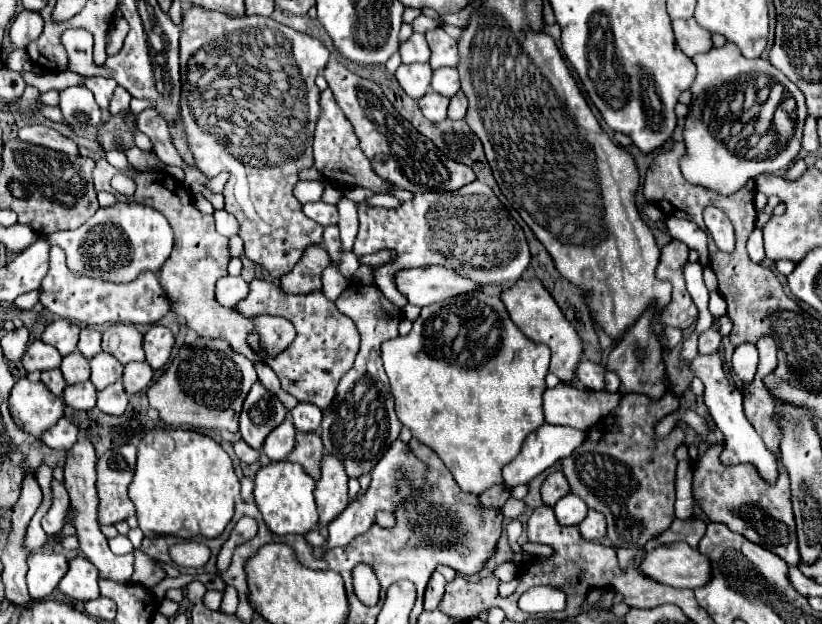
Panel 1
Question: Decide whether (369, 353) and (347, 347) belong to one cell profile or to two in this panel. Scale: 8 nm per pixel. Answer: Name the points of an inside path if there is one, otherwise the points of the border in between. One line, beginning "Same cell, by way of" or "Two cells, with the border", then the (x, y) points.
Two cells, with the border (322, 410), (325, 410), (333, 402), (341, 377), (353, 367), (360, 349), (360, 335), (355, 322), (350, 317), (347, 317), (336, 306), (335, 302)

